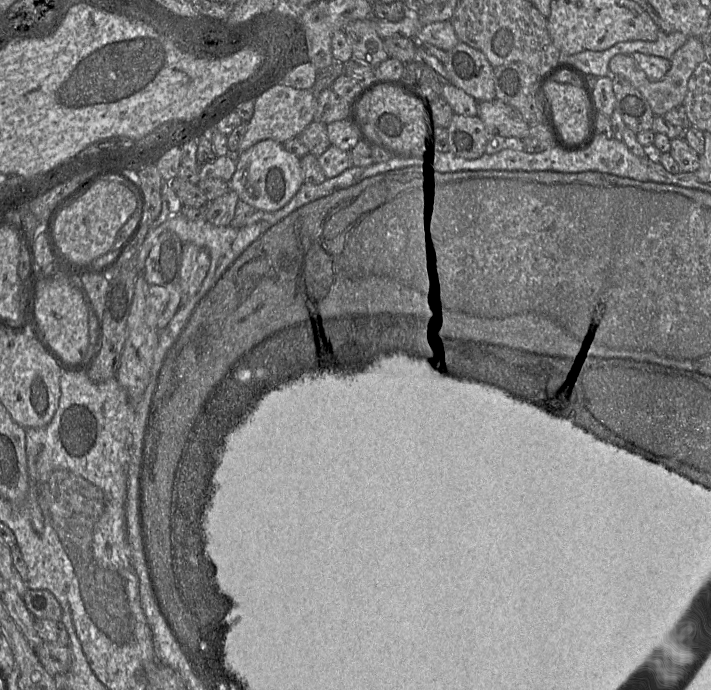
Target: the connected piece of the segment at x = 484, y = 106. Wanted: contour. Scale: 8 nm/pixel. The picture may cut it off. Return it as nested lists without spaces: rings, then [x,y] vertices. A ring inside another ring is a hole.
[[[498,100],[480,101],[477,116],[484,123],[489,135],[524,139],[530,125],[510,105]]]

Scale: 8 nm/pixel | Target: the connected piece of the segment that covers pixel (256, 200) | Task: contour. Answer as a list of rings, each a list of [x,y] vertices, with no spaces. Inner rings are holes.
[[[272,139],[261,140],[237,155],[236,170],[229,181],[230,189],[238,194],[239,199],[256,209],[279,210],[304,183],[300,160],[287,151],[282,143]]]

